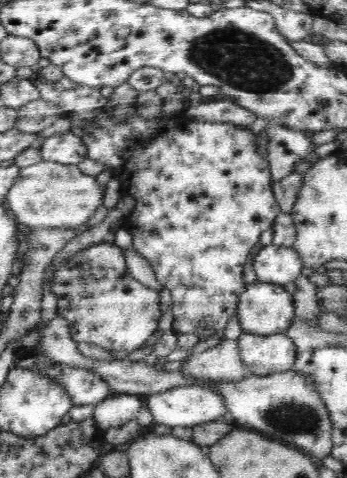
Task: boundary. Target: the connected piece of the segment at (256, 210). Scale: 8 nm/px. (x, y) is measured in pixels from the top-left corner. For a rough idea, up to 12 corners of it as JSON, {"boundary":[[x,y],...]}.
{"boundary":[[250,128],[83,129],[119,225],[202,341],[236,315],[281,214]]}

